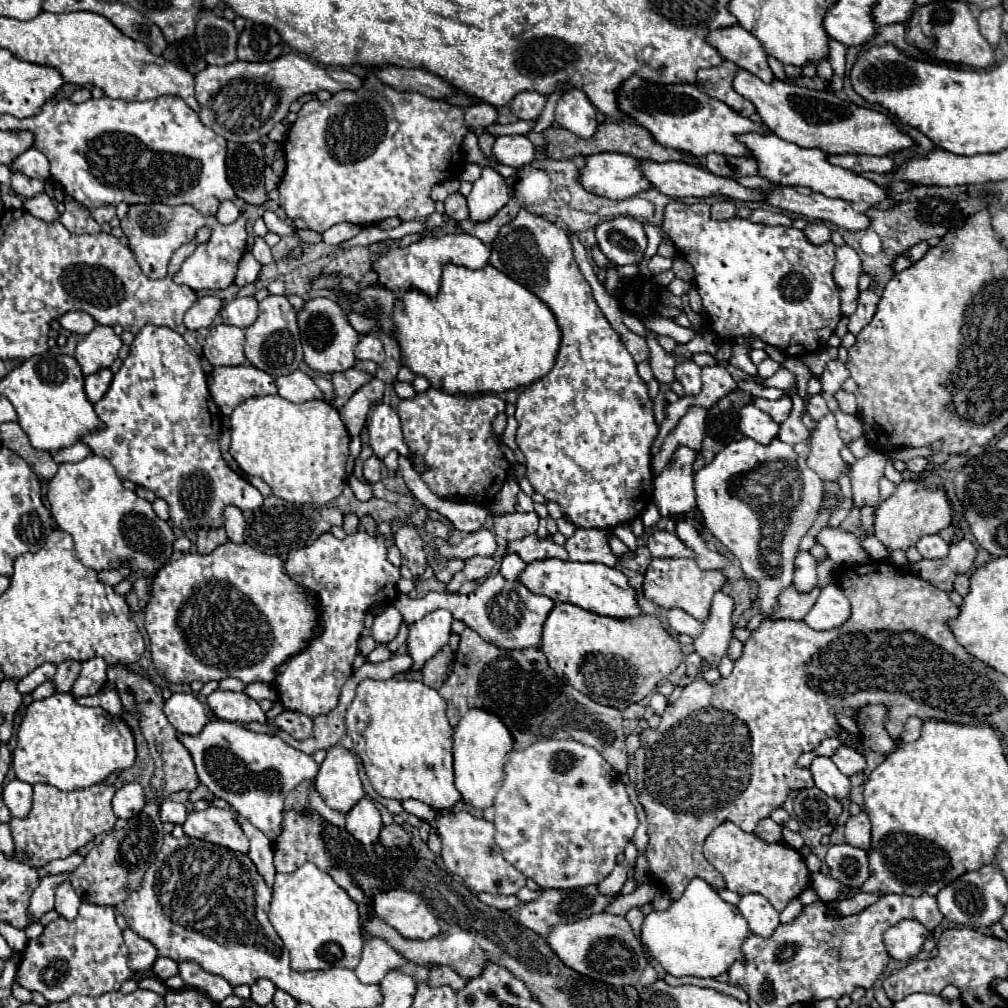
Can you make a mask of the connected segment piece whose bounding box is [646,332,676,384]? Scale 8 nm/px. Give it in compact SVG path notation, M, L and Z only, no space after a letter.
M650 332L648 334L648 346L650 346L650 366L652 366L652 372L654 372L654 378L660 382L660 384L672 384L676 378L674 378L674 366L676 366L676 358L666 354L660 344L656 342L656 334Z

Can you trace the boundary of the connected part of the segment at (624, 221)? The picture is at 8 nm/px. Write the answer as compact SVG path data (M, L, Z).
M630 216L600 220L596 226L596 240L606 258L618 266L638 262L646 250L642 222Z

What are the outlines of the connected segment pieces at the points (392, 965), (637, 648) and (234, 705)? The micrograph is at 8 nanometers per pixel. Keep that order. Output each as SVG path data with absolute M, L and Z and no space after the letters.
M370 938L364 944L360 964L354 968L362 984L380 984L388 970L396 970L406 964L406 958L394 952L384 940Z
M556 604L544 622L542 652L550 668L566 684L590 700L624 710L654 692L658 682L672 674L684 660L680 642L672 638L652 614L620 620L590 614L574 604Z
M216 690L208 696L208 706L212 708L214 716L228 722L248 724L252 720L264 722L264 712L256 700L246 696L244 692L230 692L230 690Z

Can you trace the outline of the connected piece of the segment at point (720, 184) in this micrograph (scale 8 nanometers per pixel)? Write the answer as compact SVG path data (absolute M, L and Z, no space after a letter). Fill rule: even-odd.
M640 160L638 162L642 176L652 184L654 190L658 190L660 194L666 194L670 198L684 198L684 196L696 196L696 198L704 198L704 196L726 196L732 200L750 200L750 202L760 202L762 196L756 190L748 190L742 188L738 182L730 180L730 178L722 178L716 176L704 168L686 164L686 162L654 162L654 160Z

